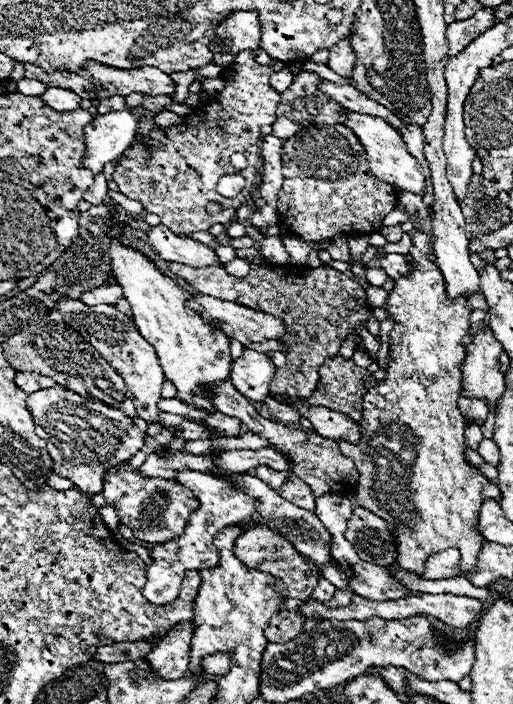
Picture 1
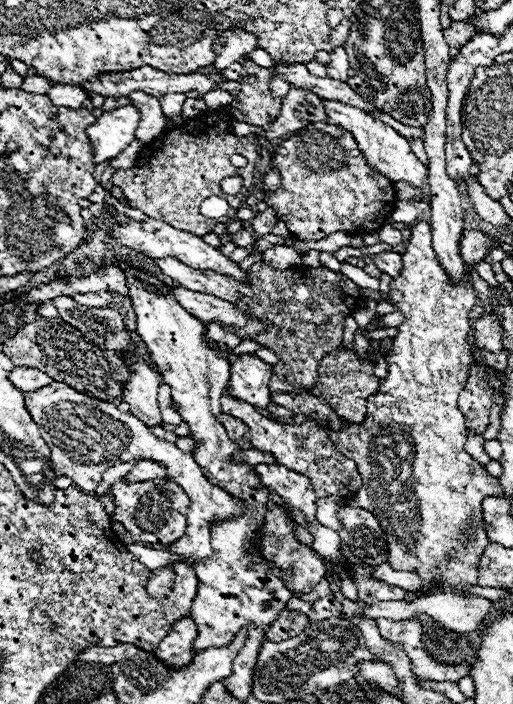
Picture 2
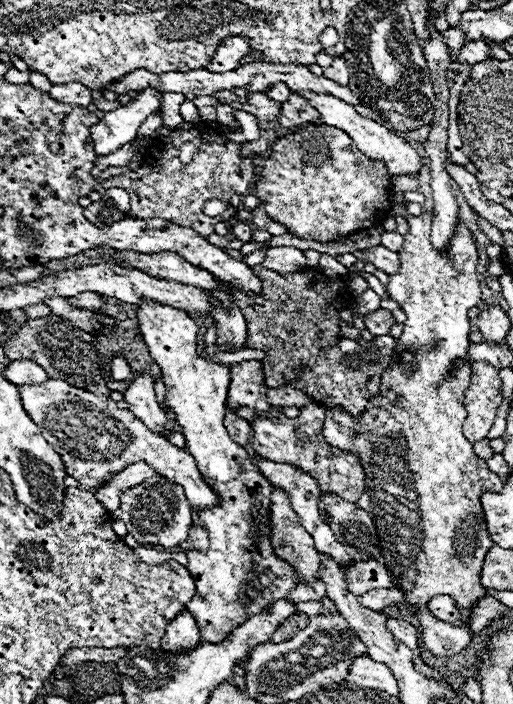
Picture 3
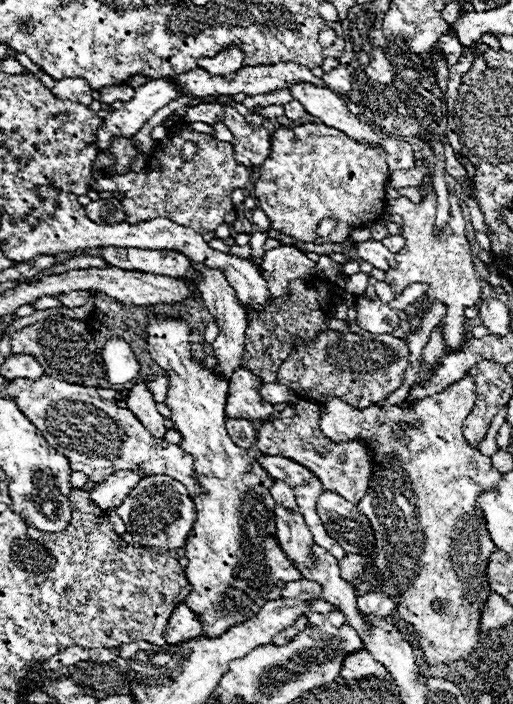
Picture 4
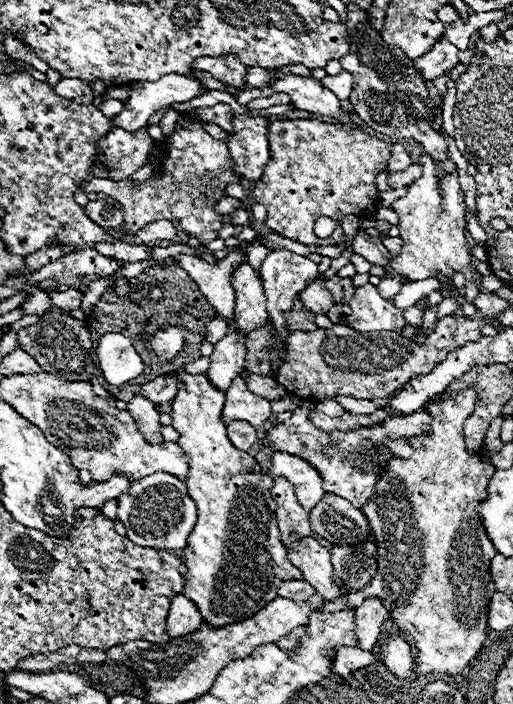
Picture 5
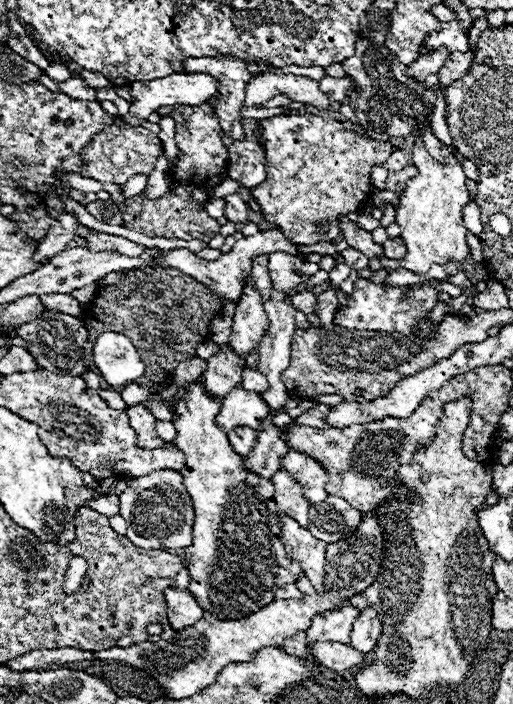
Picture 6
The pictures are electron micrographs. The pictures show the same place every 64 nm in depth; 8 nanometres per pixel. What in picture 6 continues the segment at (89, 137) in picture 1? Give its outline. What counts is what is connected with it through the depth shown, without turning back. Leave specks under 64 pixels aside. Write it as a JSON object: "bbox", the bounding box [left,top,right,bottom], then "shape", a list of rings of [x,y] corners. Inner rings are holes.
{"bbox":[122,74,220,126],"shape":[[[172,74],[166,78],[156,78],[156,80],[144,80],[140,84],[130,84],[130,94],[134,98],[130,112],[126,116],[122,116],[122,120],[128,120],[128,124],[138,126],[140,122],[144,122],[154,110],[158,110],[160,106],[176,106],[176,104],[184,104],[184,106],[202,106],[206,104],[212,96],[218,94],[220,88],[220,80],[216,80],[210,74]]]}

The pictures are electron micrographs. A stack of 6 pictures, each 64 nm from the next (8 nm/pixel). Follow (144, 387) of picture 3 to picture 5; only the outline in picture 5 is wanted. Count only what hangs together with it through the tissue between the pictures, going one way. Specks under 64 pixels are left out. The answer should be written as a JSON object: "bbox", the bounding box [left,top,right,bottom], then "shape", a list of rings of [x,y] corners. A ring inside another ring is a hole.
{"bbox":[128,396,162,444],"shape":[[[136,396],[134,400],[128,402],[128,412],[132,412],[132,418],[136,422],[136,428],[142,432],[144,440],[150,444],[160,444],[162,442],[162,434],[160,434],[160,418],[156,412],[156,404]]]}

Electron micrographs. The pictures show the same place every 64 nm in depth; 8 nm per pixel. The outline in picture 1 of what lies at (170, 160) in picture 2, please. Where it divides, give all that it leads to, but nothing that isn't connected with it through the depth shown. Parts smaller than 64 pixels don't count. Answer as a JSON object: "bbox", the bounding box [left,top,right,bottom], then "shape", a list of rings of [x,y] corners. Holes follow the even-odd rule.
{"bbox":[112,50,280,234],"shape":[[[244,50],[238,54],[238,62],[236,62],[236,74],[228,76],[224,74],[222,78],[228,82],[228,88],[224,88],[220,92],[220,98],[216,100],[218,104],[204,104],[202,108],[196,108],[192,114],[182,116],[182,122],[170,128],[158,128],[152,132],[150,138],[142,138],[136,136],[136,140],[132,142],[134,150],[126,150],[124,152],[124,160],[118,162],[116,172],[112,174],[114,182],[118,184],[120,192],[132,200],[142,202],[144,210],[160,216],[162,224],[172,228],[172,232],[180,232],[180,234],[192,234],[192,232],[206,232],[212,224],[220,222],[220,224],[228,224],[234,216],[236,216],[236,208],[244,202],[244,198],[252,192],[254,188],[254,176],[256,176],[256,164],[262,160],[260,154],[260,126],[264,124],[272,124],[276,120],[276,106],[280,104],[280,94],[270,86],[270,76],[272,76],[272,68],[268,66],[260,66],[256,64],[252,52]],[[244,128],[250,130],[250,134],[244,134]],[[244,138],[244,140],[242,140]],[[140,150],[144,154],[140,154]],[[234,152],[242,152],[248,158],[248,166],[244,170],[236,170],[230,164],[230,154]],[[226,174],[242,174],[246,178],[246,186],[244,190],[236,196],[236,198],[224,198],[216,192],[216,182],[226,176]],[[210,200],[218,200],[224,210],[218,216],[208,216],[204,212],[204,206]]]}

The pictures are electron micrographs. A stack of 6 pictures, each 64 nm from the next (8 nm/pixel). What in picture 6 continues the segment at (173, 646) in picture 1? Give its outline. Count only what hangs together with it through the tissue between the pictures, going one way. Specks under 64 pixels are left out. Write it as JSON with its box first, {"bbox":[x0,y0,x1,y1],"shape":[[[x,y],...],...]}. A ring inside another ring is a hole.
{"bbox":[164,588,202,630],"shape":[[[166,588],[164,598],[168,606],[168,622],[174,630],[182,630],[188,624],[196,624],[202,618],[202,608],[190,592],[182,588]]]}

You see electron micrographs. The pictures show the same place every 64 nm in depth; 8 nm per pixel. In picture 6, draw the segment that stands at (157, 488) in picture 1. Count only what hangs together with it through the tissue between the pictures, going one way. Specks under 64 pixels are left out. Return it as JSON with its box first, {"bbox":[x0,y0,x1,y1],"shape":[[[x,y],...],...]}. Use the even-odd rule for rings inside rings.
{"bbox":[120,470,194,550],"shape":[[[156,470],[142,478],[132,478],[128,490],[120,494],[120,516],[128,524],[126,536],[144,550],[176,550],[192,544],[194,506],[184,478],[176,470]]]}

